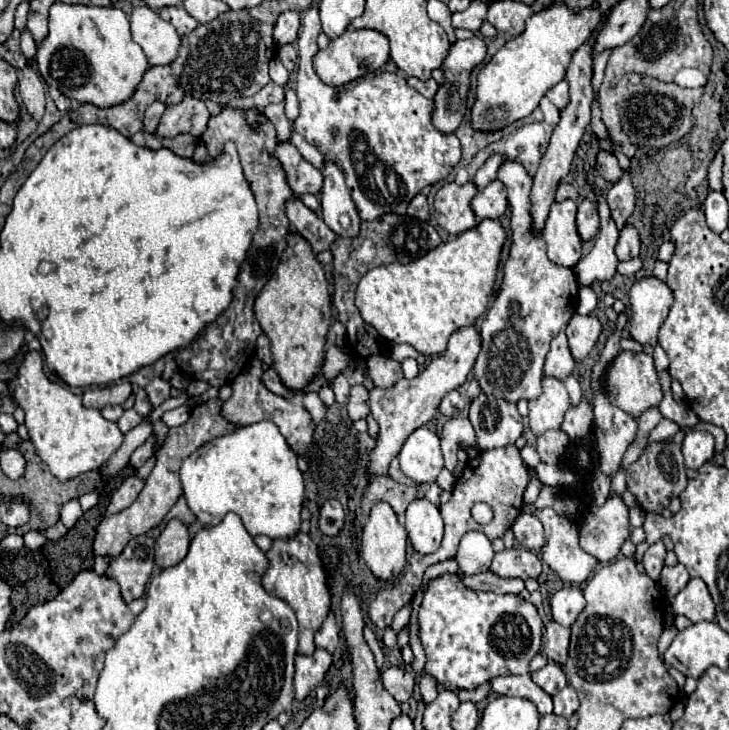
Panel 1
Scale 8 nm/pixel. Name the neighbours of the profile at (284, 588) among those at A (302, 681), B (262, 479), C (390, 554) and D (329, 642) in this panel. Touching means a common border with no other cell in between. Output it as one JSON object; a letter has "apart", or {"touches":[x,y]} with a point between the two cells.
{"A":{"touches":[307,655]},"B":{"touches":[286,538]},"C":"apart","D":{"touches":[318,628]}}

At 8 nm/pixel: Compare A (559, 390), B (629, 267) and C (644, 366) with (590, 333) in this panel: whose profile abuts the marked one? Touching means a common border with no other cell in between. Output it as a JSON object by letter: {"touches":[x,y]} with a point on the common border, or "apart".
{"A":"apart","B":"apart","C":"apart"}

